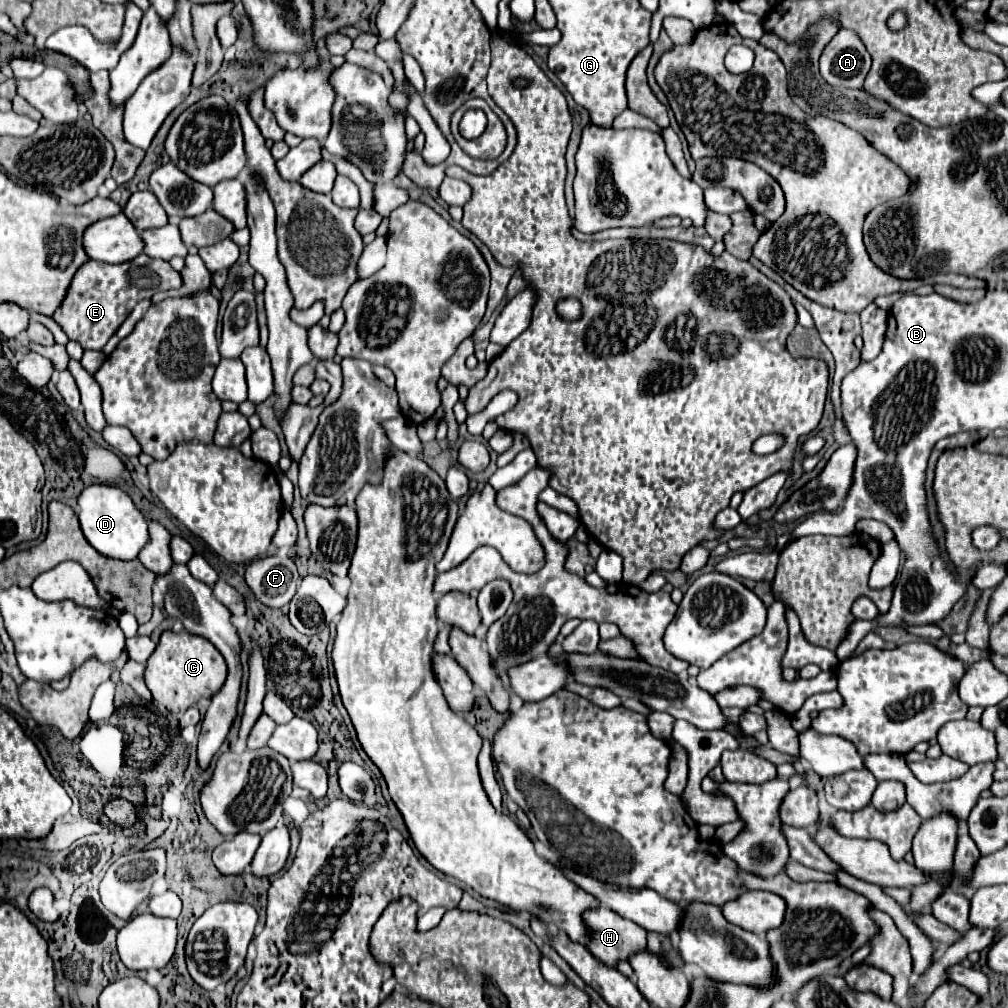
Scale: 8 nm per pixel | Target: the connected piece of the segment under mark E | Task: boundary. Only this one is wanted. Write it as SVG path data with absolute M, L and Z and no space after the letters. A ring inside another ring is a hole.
M145 253L137 255L135 259L131 259L131 261L127 261L127 263L117 263L117 265L109 265L109 263L101 263L101 261L91 261L91 259L89 259L89 261L85 261L85 263L77 269L77 273L75 273L75 277L73 277L69 289L67 289L67 295L65 295L63 303L61 303L59 309L53 313L53 319L63 327L63 331L67 333L67 337L73 339L73 341L77 341L77 343L81 343L83 349L95 349L95 351L99 351L99 349L111 339L111 335L119 329L119 325L125 321L127 313L129 313L139 301L151 299L157 291L177 289L177 287L181 287L181 275L179 275L167 261L151 259L151 257L147 257ZM119 305L125 305L125 307L127 307L127 313L117 313L117 307L119 307Z

